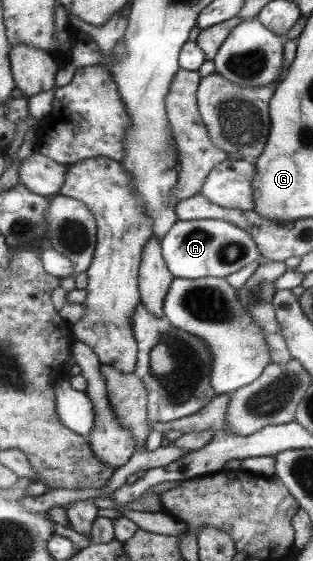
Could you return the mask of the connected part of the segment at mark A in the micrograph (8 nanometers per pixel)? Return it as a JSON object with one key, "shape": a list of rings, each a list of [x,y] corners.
{"shape":[[[180,220],[161,240],[164,258],[170,272],[178,278],[196,280],[204,276],[224,278],[240,268],[248,268],[254,260],[264,261],[251,235],[227,220]]]}

